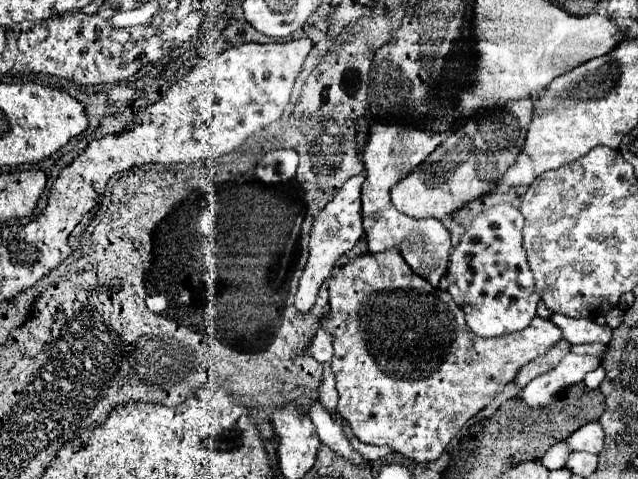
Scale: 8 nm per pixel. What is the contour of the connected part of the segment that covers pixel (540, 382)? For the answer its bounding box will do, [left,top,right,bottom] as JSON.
[520,353,600,407]

